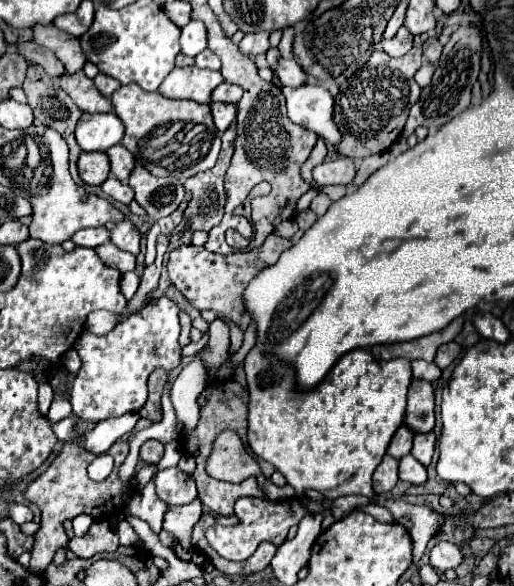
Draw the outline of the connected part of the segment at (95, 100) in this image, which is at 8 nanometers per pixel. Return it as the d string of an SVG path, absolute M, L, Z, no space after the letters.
M64 74L60 86L70 94L82 112L112 112L112 100L104 98L86 74Z

